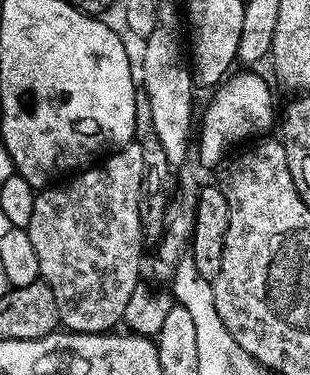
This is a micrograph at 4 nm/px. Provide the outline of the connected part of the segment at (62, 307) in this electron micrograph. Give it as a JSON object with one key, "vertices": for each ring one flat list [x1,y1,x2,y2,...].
{"vertices":[[133,143,125,149,117,149,95,167,36,193,33,214,26,230,38,255,40,277,54,291,59,324,65,330,73,333,107,333,123,322,126,303,136,285,142,281,140,252,144,249,146,229,140,220,140,203,144,170,142,147]]}

